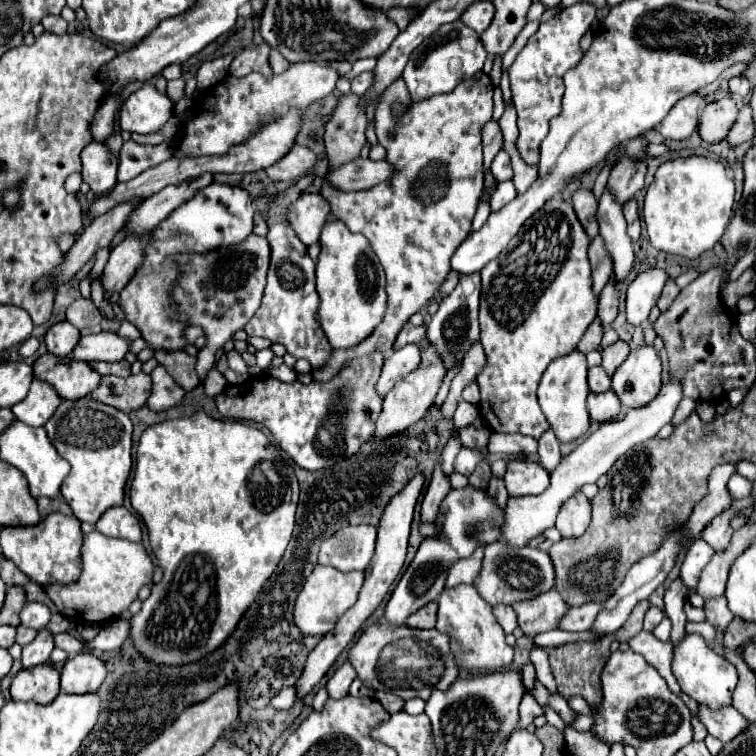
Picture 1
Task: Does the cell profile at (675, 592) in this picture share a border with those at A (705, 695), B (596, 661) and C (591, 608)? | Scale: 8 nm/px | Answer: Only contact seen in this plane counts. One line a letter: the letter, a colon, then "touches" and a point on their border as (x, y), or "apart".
A: touches (682, 639)
B: apart
C: apart

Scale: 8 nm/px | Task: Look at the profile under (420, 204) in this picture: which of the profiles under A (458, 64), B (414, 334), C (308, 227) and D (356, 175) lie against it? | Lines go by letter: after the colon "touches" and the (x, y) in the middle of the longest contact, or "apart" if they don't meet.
A: touches (435, 94)
B: touches (398, 333)
C: touches (328, 202)
D: touches (368, 187)

